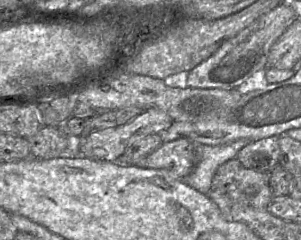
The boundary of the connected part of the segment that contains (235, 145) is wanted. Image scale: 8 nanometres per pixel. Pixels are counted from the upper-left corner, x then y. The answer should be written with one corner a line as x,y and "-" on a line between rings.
239,139
216,146
195,144
195,166
183,180
189,186
207,195
211,190
212,179
218,167
230,159
237,158
240,149
250,142
249,139

